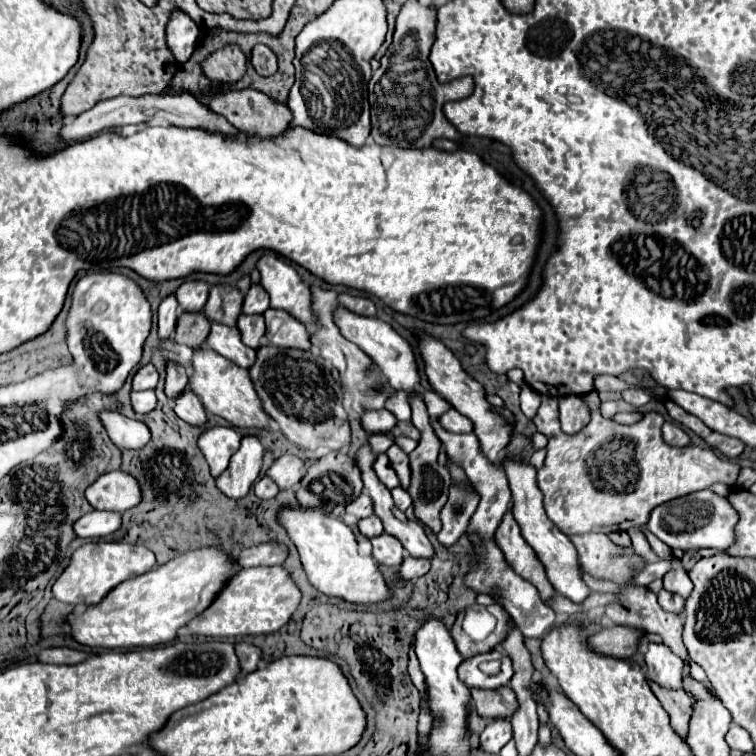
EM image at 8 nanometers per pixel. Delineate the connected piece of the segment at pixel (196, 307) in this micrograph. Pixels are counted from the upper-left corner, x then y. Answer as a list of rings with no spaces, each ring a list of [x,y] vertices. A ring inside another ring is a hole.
[[[185,281],[175,291],[181,311],[201,311],[209,295],[209,285],[205,281]]]

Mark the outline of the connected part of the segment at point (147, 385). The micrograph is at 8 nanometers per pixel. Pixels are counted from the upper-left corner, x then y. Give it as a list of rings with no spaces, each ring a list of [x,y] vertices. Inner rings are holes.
[[[151,363],[143,365],[135,377],[133,377],[133,391],[143,391],[143,389],[155,389],[159,381],[159,375]]]

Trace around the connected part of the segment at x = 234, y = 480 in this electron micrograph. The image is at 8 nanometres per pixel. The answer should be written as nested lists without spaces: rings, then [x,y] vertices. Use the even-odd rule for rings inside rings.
[[[245,435],[239,451],[231,457],[229,467],[217,477],[217,487],[231,499],[241,499],[249,493],[263,465],[263,445],[257,435]]]

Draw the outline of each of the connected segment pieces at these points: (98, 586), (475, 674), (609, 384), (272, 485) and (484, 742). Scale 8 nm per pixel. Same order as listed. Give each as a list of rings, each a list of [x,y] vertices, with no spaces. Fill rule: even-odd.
[[[117,541],[85,543],[73,551],[69,565],[55,579],[53,595],[57,601],[69,603],[69,605],[95,605],[115,585],[119,585],[125,579],[131,579],[131,577],[137,577],[137,575],[149,571],[155,563],[157,563],[155,555],[141,545],[129,545],[129,543],[117,543]]]
[[[493,649],[489,653],[481,653],[477,657],[471,657],[471,659],[465,659],[461,665],[459,665],[459,677],[465,685],[469,687],[475,687],[475,689],[497,689],[501,685],[507,685],[509,679],[513,675],[513,667],[511,667],[511,661],[505,653]],[[493,659],[501,659],[503,665],[501,665],[501,673],[497,675],[485,675],[477,669],[477,665],[481,661],[493,661]]]
[[[597,375],[593,379],[593,385],[597,391],[621,391],[621,389],[627,389],[629,385],[613,375]]]
[[[261,477],[257,483],[255,483],[255,487],[253,487],[253,491],[255,491],[255,495],[259,497],[259,499],[271,499],[271,497],[275,497],[277,493],[279,493],[279,487],[277,487],[277,483],[271,479],[271,477]]]
[[[497,719],[497,721],[487,721],[487,727],[481,733],[481,749],[499,753],[499,749],[511,739],[511,721],[509,719]]]

